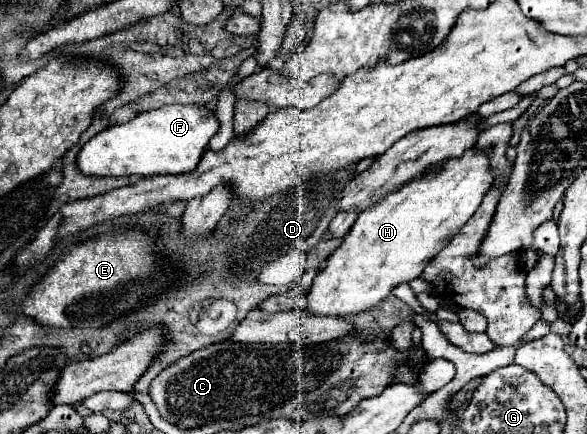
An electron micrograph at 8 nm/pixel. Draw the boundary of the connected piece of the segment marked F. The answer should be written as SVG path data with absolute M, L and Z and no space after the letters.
M168 105L138 113L134 119L112 125L86 141L76 157L78 171L88 177L154 177L194 171L210 137L218 131L214 111L196 105Z

